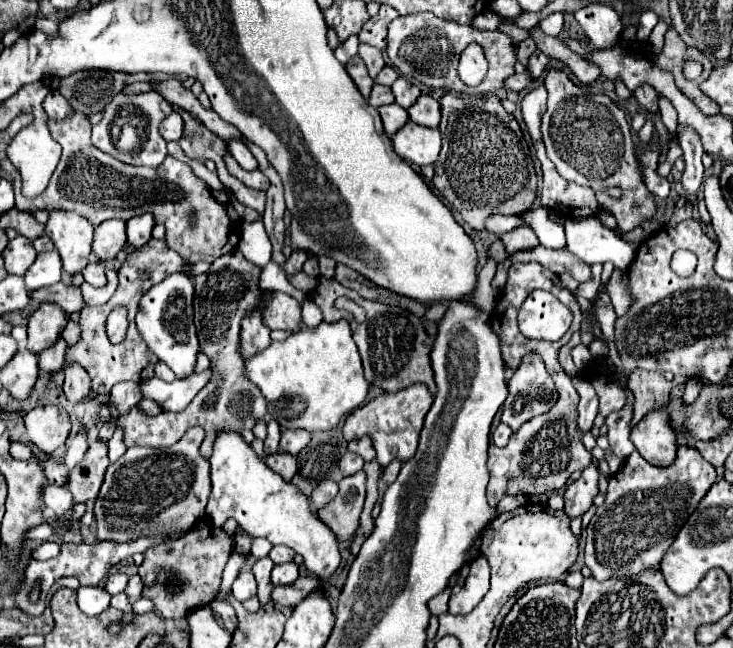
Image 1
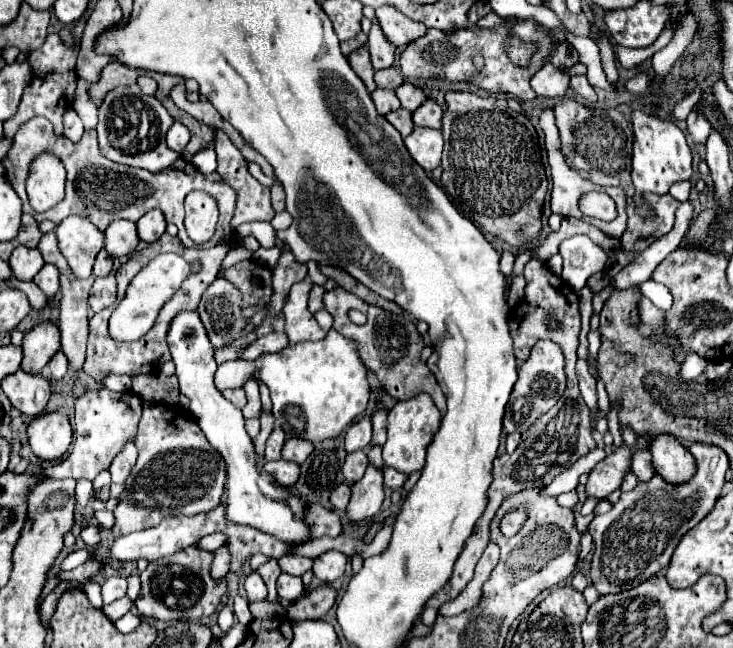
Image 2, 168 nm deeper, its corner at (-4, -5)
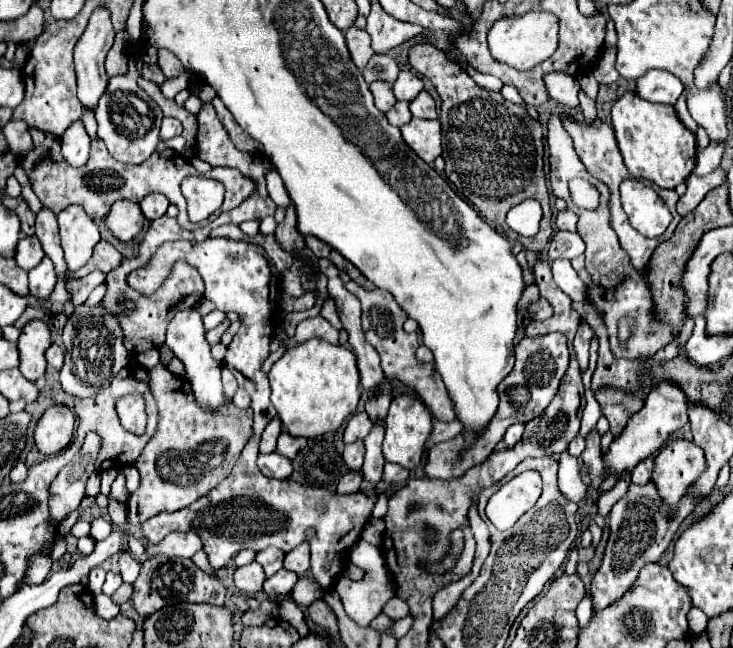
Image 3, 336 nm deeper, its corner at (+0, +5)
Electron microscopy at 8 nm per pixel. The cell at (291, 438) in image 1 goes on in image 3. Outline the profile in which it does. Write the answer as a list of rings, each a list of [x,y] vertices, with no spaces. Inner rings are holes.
[[[283,430],[283,432],[279,434],[279,438],[277,438],[277,452],[279,452],[281,456],[293,460],[293,458],[297,456],[297,452],[299,452],[301,448],[305,448],[305,444],[307,444],[305,438],[293,438],[287,430]]]

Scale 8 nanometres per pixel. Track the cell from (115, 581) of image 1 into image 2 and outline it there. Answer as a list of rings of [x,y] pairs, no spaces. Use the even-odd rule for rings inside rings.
[[[113,576],[109,578],[103,588],[101,588],[101,594],[103,594],[103,604],[111,604],[115,602],[117,598],[123,598],[127,594],[127,578],[123,576]]]

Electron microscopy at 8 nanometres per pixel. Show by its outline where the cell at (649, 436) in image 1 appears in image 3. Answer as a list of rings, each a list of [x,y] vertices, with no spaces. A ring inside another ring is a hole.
[[[687,440],[667,442],[653,462],[653,482],[667,506],[675,506],[705,470],[703,450]]]

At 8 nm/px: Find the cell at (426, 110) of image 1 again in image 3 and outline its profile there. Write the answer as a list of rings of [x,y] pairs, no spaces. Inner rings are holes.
[[[423,90],[415,100],[411,100],[409,108],[415,118],[437,118],[435,100],[431,98],[431,94],[427,90]]]

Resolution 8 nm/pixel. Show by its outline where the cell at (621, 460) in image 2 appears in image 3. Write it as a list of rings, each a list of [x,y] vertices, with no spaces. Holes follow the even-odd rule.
[[[673,380],[657,382],[651,388],[651,392],[647,394],[645,406],[629,420],[623,434],[619,438],[615,438],[613,444],[609,446],[609,452],[605,454],[607,464],[615,472],[623,472],[625,468],[637,466],[637,462],[641,462],[647,456],[651,456],[653,452],[657,452],[673,432],[677,432],[679,428],[683,428],[689,422],[687,420],[687,410],[689,410],[687,396],[681,390],[681,386],[677,386],[677,382],[673,382]]]

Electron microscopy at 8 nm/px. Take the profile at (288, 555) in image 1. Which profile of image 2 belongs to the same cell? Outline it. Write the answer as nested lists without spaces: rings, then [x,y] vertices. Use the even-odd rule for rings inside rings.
[[[283,556],[277,560],[279,562],[279,568],[287,574],[293,574],[293,576],[301,576],[305,570],[311,570],[311,564],[313,560],[311,558],[303,558],[303,556]]]

